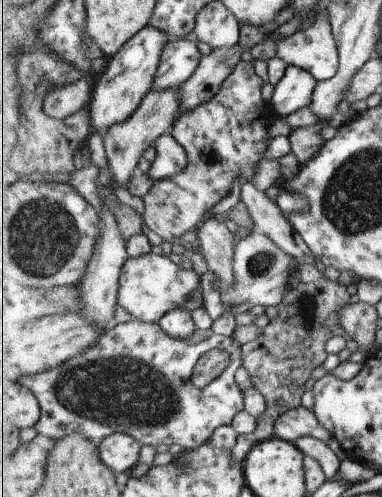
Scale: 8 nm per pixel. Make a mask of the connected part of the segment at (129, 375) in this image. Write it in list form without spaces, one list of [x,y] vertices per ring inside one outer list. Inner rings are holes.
[[[132,319],[128,323],[114,323],[107,327],[103,336],[86,352],[81,352],[62,366],[20,377],[16,382],[31,390],[39,402],[41,417],[34,427],[41,436],[62,440],[78,433],[98,445],[106,437],[123,432],[134,437],[143,446],[178,444],[190,452],[198,450],[203,443],[211,440],[221,426],[231,425],[232,419],[240,411],[245,411],[242,389],[234,379],[234,373],[240,366],[243,366],[241,345],[232,341],[231,336],[216,334],[212,327],[207,330],[197,329],[189,338],[175,339],[165,333],[158,322],[147,323]],[[210,349],[230,353],[230,365],[203,389],[198,389],[190,381],[192,363]]]

